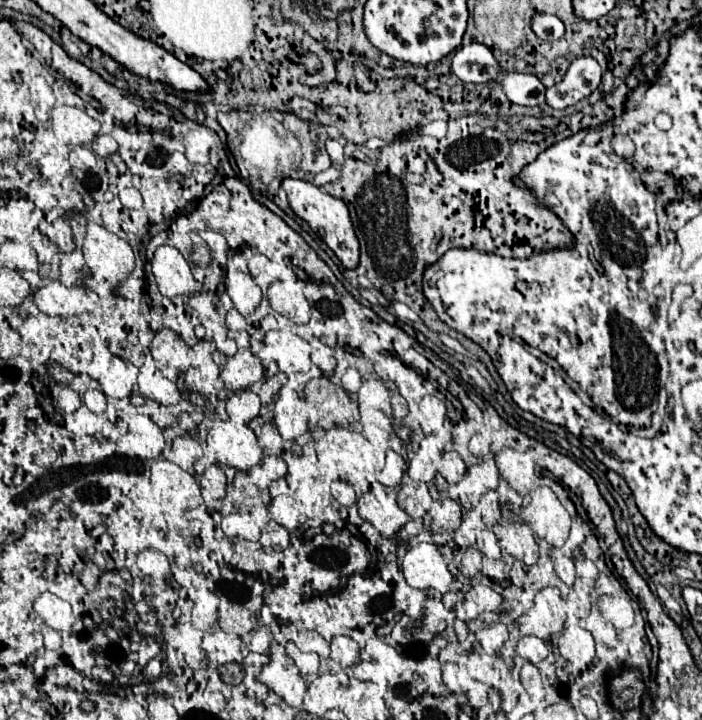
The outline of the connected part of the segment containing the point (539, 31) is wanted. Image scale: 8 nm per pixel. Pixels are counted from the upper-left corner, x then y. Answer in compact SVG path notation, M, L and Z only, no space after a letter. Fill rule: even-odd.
M538 14L538 16L534 16L532 30L542 40L558 40L564 34L564 24L560 18L556 18L552 14Z

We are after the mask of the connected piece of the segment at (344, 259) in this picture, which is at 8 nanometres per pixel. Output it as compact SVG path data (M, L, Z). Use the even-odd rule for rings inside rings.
M286 178L282 182L282 190L288 196L288 204L294 210L296 216L300 216L304 222L308 222L308 226L326 242L326 246L336 254L336 258L342 262L344 268L356 268L358 266L358 258L360 258L360 242L356 238L350 214L348 214L348 206L344 200L338 200L326 192L322 192L318 186L304 182L304 180L292 180Z

